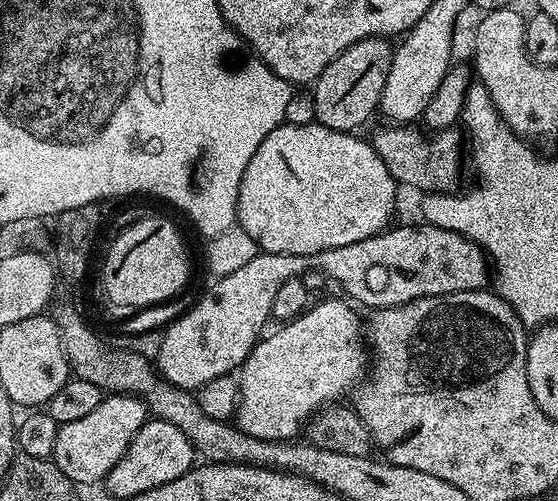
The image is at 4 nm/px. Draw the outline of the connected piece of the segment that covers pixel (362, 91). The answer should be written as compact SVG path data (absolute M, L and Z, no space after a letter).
M366 38L345 48L345 52L334 58L313 83L315 121L325 128L348 132L358 131L358 126L365 125L371 113L374 115L379 109L381 92L385 92L385 80L389 77L392 53L392 43L385 38Z

